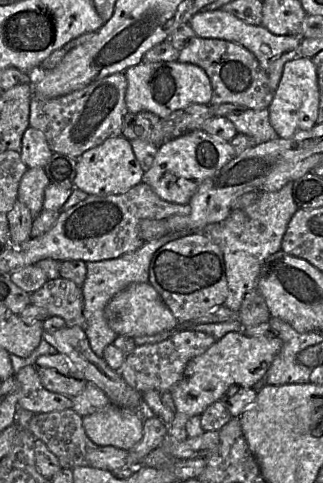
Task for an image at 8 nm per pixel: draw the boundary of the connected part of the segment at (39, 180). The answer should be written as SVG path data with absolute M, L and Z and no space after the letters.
M44 167L28 168L21 179L18 200L29 208L34 218L43 211L44 191L49 184Z

